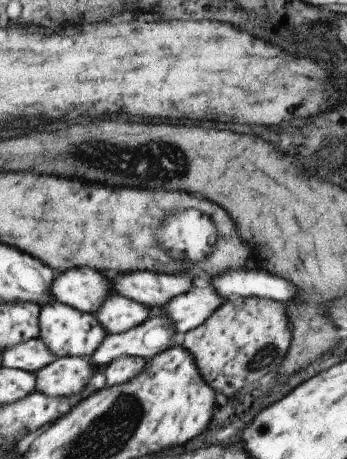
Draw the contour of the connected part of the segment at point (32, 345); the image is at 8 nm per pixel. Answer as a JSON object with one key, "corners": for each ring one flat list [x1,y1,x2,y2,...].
{"corners":[[39,336,2,350,2,358,4,367,31,373,38,372,56,360,53,352]]}

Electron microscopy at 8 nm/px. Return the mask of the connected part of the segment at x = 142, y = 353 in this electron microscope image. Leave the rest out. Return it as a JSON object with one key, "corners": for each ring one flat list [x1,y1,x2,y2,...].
{"corners":[[154,311,142,324,123,333,108,333,90,357,98,369,107,367,118,357,142,357,147,361,174,345,176,327,163,313]]}

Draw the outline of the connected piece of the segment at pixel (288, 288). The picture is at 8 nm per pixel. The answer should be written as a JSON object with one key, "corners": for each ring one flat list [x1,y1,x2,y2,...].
{"corners":[[228,270,226,274,213,278,210,285,225,299,266,297,288,304,296,296,292,284,262,270]]}

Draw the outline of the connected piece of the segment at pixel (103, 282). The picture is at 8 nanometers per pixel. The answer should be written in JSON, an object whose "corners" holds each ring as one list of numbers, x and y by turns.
{"corners":[[76,268,60,274,51,286,51,296,83,313,96,314,113,293,111,280,94,268]]}

